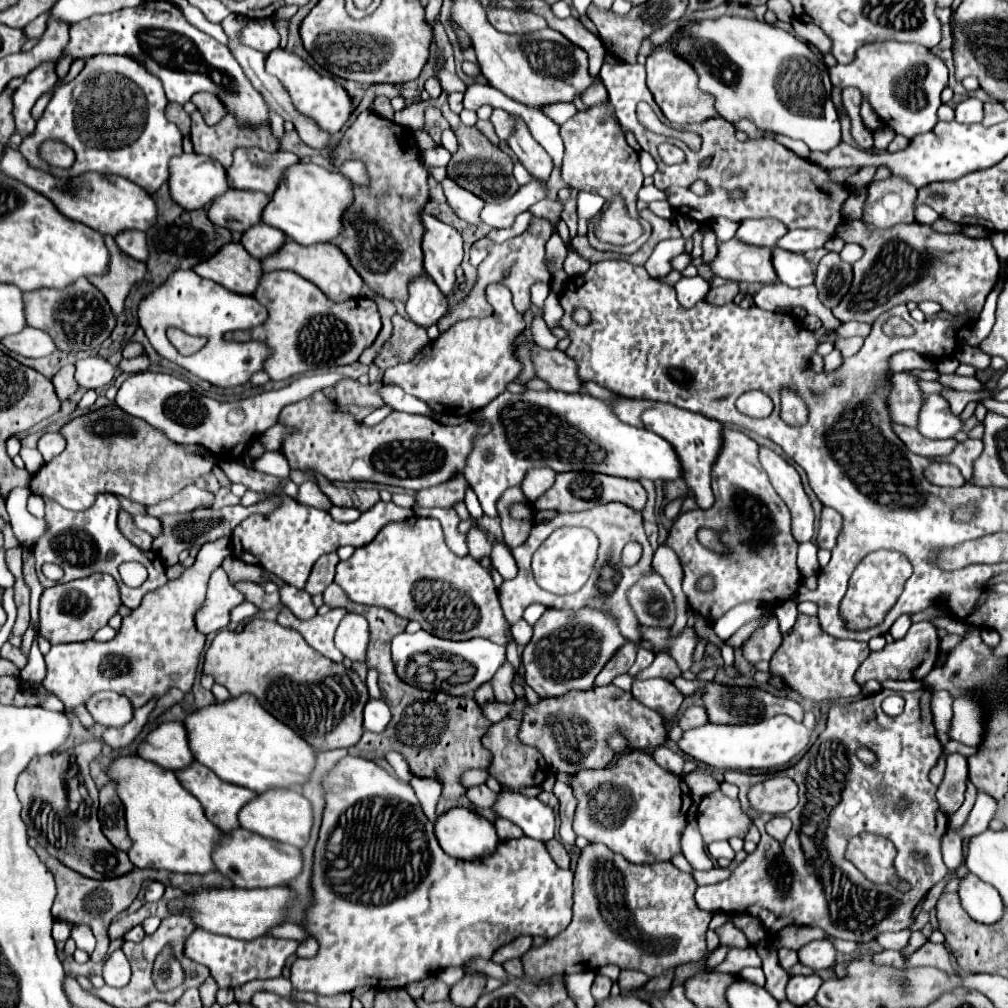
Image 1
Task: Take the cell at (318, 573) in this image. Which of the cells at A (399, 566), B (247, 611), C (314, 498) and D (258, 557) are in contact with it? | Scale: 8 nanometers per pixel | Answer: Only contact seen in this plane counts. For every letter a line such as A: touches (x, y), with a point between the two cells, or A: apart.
A: touches (335, 570)
B: apart
C: apart
D: touches (314, 564)

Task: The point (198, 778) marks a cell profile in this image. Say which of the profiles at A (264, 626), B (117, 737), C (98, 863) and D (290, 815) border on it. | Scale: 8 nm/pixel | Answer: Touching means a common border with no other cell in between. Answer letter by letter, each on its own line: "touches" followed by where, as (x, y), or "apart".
A: apart
B: apart
C: apart
D: touches (243, 807)

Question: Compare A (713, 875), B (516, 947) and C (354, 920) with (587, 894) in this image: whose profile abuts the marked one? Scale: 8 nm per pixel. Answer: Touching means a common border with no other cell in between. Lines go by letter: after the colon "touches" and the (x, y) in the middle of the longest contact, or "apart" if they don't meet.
A: touches (694, 879)
B: touches (525, 951)
C: touches (571, 908)

